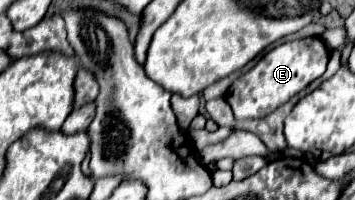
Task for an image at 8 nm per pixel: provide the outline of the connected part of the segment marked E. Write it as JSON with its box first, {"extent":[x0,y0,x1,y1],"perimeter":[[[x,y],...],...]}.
{"extent":[225,36,329,120],"perimeter":[[[319,36],[299,38],[283,42],[281,46],[269,50],[249,72],[239,76],[227,90],[225,100],[231,104],[235,120],[247,118],[263,118],[285,104],[291,96],[319,78],[329,62],[329,50]]]}

